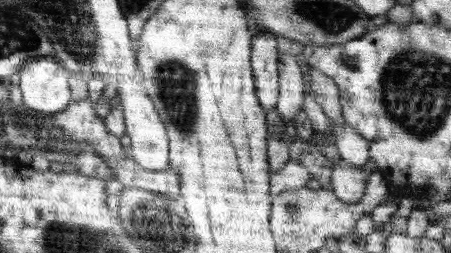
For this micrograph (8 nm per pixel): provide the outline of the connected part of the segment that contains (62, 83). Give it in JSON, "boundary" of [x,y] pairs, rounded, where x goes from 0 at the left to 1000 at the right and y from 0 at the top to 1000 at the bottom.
{"boundary":[[[84,225],[42,277],[51,411],[89,451],[137,447],[153,419],[151,285],[120,225]]]}

